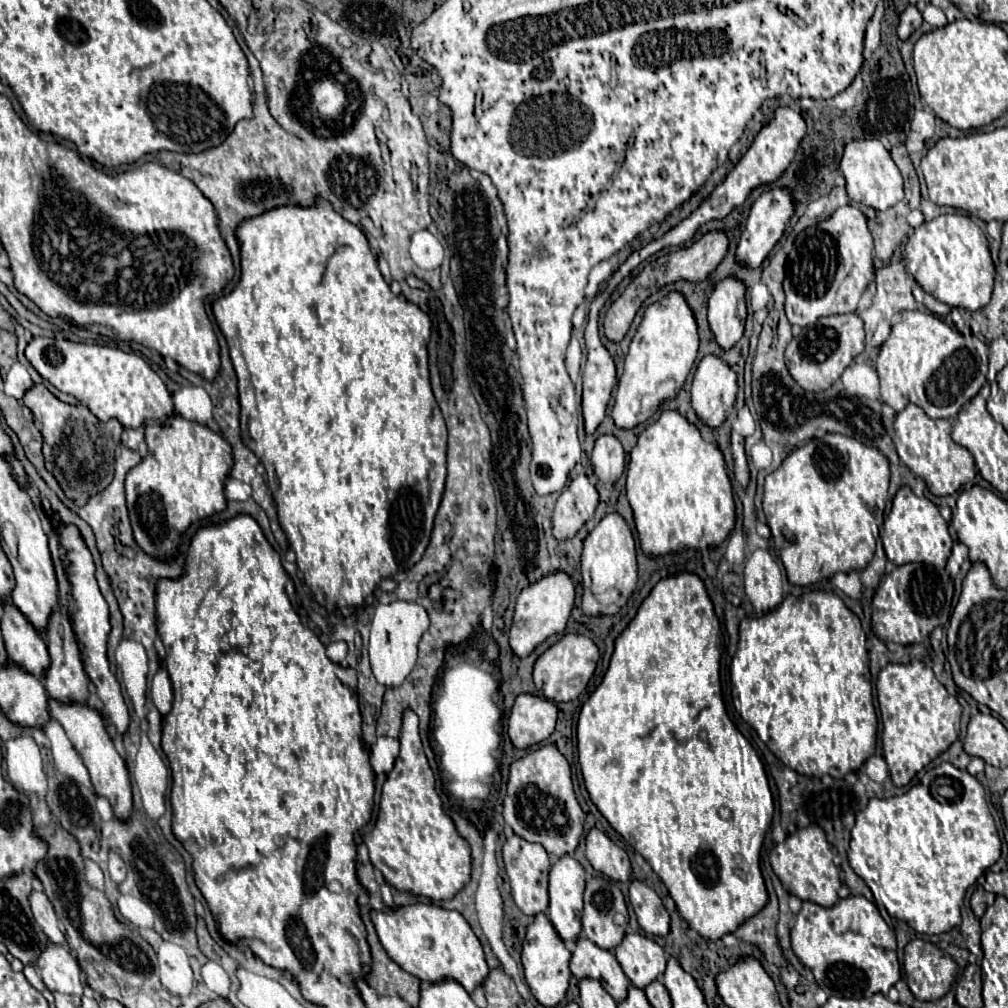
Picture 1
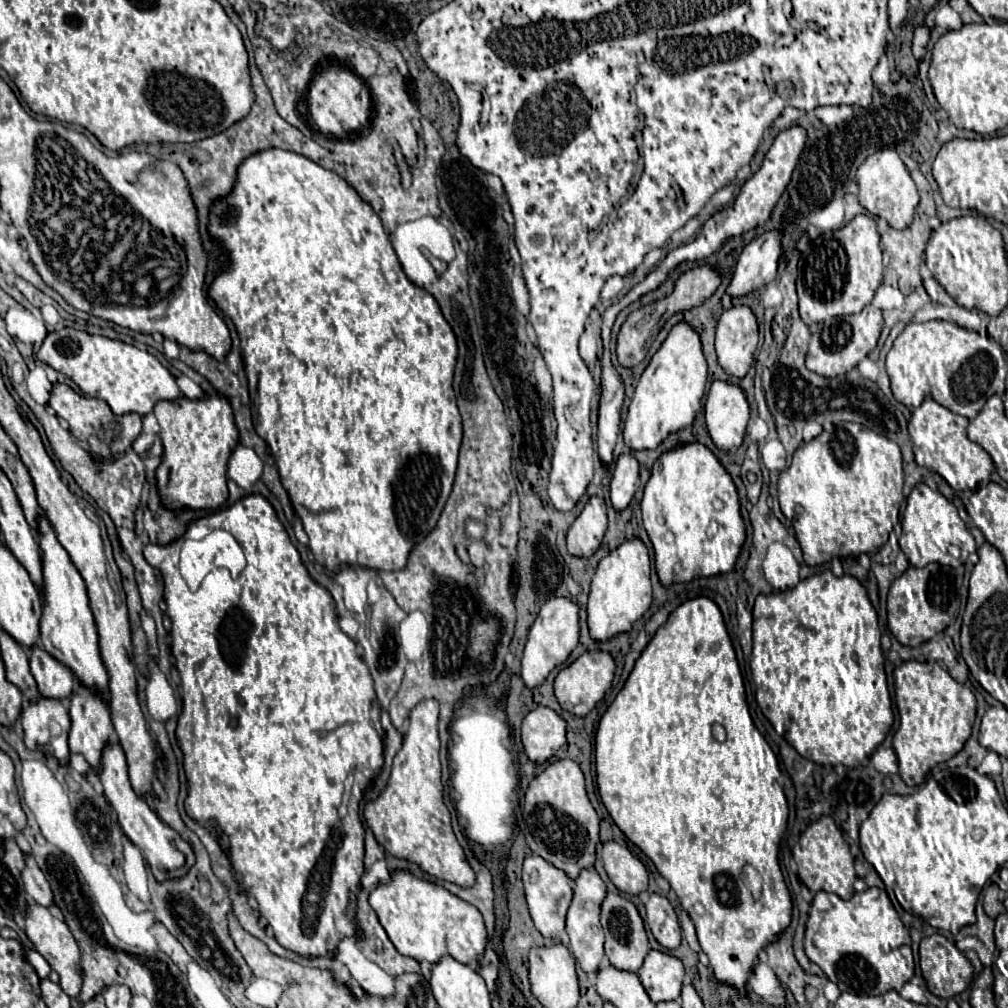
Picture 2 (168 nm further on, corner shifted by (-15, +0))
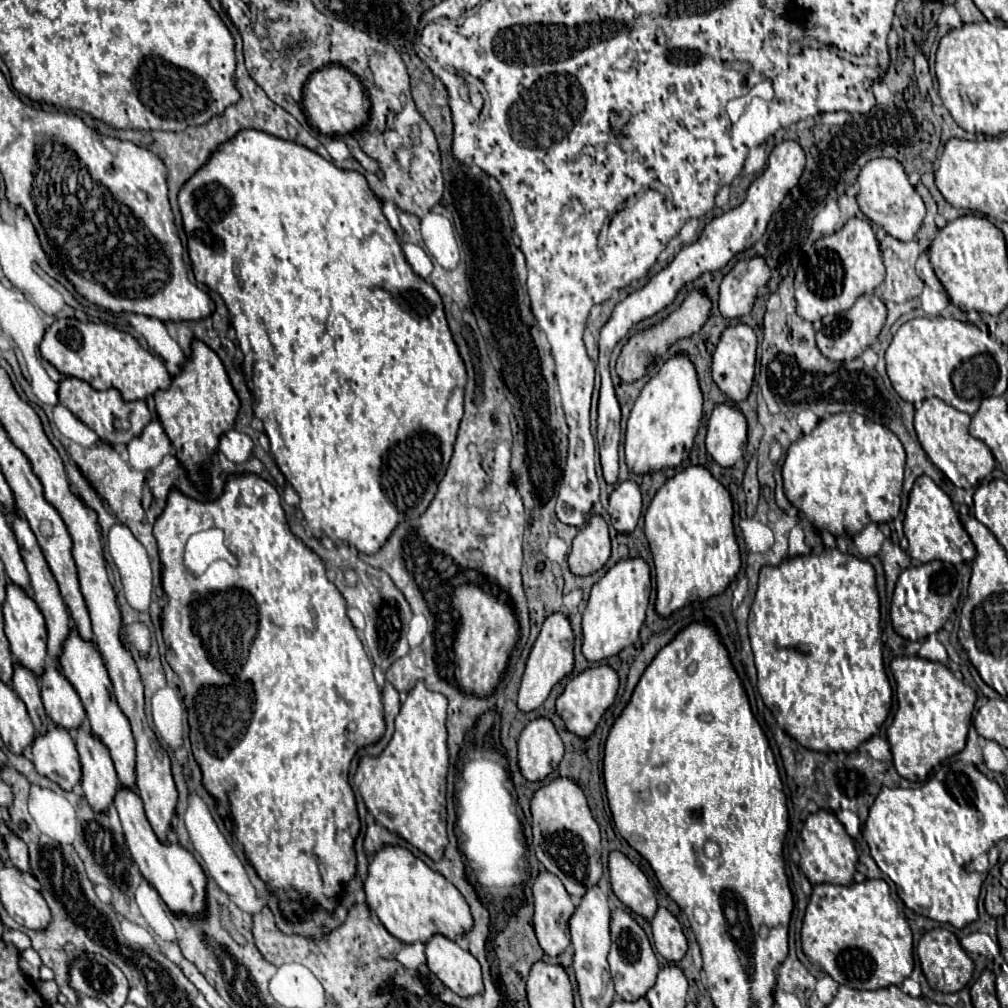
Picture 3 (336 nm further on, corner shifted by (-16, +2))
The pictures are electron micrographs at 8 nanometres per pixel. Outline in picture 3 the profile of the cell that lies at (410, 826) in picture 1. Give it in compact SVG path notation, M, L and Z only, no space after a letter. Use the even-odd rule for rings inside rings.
M418 681L412 691L406 695L406 701L400 707L396 717L396 729L390 743L376 757L360 757L354 783L358 785L366 807L372 811L374 819L384 825L388 831L398 833L402 839L424 851L430 859L438 861L448 843L446 837L446 775L448 775L448 747L446 747L446 707L448 699L442 693L426 689L424 681Z

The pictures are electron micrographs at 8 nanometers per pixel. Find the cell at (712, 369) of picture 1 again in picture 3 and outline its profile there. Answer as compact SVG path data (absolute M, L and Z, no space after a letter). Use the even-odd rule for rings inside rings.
M716 405L708 421L706 433L706 451L712 459L724 467L734 467L746 449L746 419L744 415L730 405Z

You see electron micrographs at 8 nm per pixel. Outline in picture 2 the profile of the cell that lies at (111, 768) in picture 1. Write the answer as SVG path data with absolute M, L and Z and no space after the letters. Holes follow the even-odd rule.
M107 743L103 749L103 757L101 757L101 767L99 767L99 777L105 789L105 797L111 803L111 807L117 813L117 819L121 823L121 829L125 831L125 835L141 847L147 863L151 865L153 875L161 881L163 877L169 877L171 871L175 869L183 869L183 867L191 867L195 863L191 845L185 843L173 829L169 829L147 805L147 801L143 797L139 797L135 793L135 789L131 787L129 775L127 775L127 763L125 763L125 755L121 745L117 743Z

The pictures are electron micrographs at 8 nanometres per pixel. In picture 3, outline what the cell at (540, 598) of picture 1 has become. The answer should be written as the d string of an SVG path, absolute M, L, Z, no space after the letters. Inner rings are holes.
M562 613L550 615L544 621L542 631L540 631L540 635L538 635L538 639L530 651L528 661L526 661L526 671L524 671L520 693L518 693L518 709L520 711L528 713L528 711L538 709L548 699L552 687L572 671L572 667L574 667L572 647L574 647L574 635L572 635L568 617Z

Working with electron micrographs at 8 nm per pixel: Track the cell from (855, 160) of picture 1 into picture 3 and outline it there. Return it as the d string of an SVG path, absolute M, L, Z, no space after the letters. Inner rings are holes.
M890 157L872 159L858 175L858 205L860 211L876 225L880 225L888 235L900 241L908 241L920 229L924 219L924 203L916 189L910 185L904 167Z

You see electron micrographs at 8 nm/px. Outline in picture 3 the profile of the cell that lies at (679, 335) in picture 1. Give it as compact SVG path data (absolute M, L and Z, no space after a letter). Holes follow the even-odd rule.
M686 355L672 357L660 373L652 377L636 399L626 427L626 465L632 473L656 473L682 465L694 445L702 419L702 391L694 365Z

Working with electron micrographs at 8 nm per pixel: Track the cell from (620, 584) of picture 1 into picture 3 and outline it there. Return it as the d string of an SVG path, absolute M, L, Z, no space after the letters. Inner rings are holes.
M644 559L618 561L594 587L582 613L582 655L590 663L604 661L630 647L640 633L650 599L650 569Z

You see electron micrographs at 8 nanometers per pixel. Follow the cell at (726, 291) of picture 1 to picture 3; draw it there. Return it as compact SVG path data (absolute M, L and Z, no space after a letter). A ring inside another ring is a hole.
M740 323L736 327L728 327L714 351L714 361L712 361L712 379L718 385L718 389L734 403L744 401L754 383L754 363L756 363L756 335L754 331Z

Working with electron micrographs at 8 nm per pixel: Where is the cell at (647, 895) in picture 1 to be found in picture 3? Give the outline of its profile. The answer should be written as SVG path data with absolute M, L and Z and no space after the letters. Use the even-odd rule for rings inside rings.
M658 909L652 919L652 933L654 933L654 947L656 951L670 963L682 961L688 951L688 941L676 917L668 909Z

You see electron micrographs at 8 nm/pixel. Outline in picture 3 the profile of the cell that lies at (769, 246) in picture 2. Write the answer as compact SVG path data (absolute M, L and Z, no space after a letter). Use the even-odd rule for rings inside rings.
M762 257L738 261L734 269L720 283L718 309L724 319L740 319L752 311L758 289L770 279L768 267Z

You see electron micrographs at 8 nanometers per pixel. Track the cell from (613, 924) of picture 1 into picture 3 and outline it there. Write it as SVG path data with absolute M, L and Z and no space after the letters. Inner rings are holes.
M616 909L612 913L610 931L612 931L612 949L610 949L610 955L608 955L608 963L610 963L610 973L612 973L612 981L616 985L618 997L622 1001L636 1001L636 999L646 997L646 993L654 987L656 975L660 971L656 955L654 955L654 951L650 947L650 941L646 937L646 933L622 909Z

